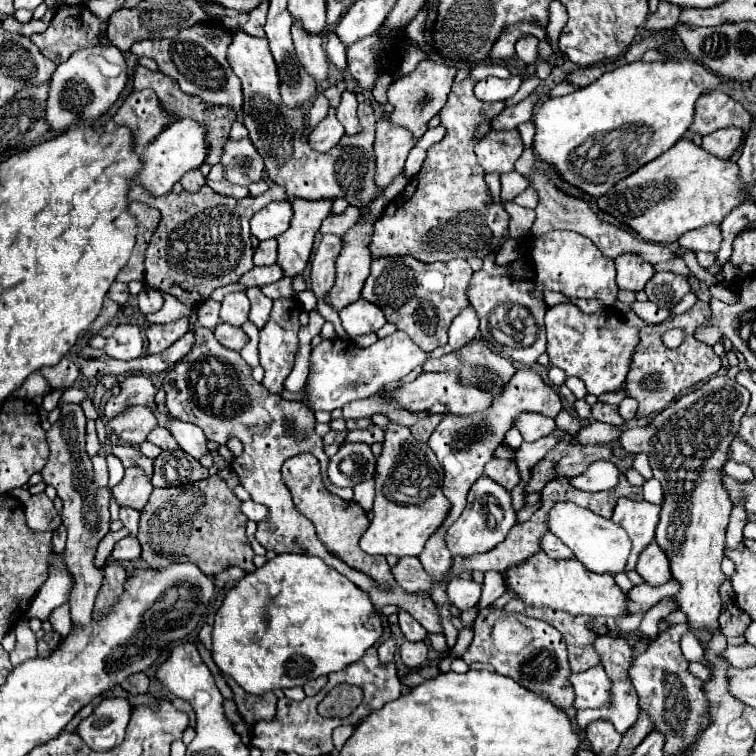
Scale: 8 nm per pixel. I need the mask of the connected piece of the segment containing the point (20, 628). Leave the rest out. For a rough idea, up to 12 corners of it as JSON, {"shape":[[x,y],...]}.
{"shape":[[18,622],[16,648],[10,652],[12,666],[38,656],[36,636],[28,622]]}

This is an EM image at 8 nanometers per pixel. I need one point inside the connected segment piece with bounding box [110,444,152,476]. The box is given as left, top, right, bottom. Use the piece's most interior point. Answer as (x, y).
(129, 455)

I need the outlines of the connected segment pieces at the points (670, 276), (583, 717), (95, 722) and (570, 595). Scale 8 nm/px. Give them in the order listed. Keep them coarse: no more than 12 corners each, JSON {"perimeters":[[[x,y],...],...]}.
{"perimeters":[[[656,272],[644,288],[650,302],[674,308],[688,278]],[[614,680],[610,704],[578,710],[576,724],[610,720],[624,734],[638,720],[638,696],[630,680]],[[106,696],[78,726],[96,752],[124,740],[128,698]],[[538,552],[508,570],[530,606],[628,614],[614,574]]]}

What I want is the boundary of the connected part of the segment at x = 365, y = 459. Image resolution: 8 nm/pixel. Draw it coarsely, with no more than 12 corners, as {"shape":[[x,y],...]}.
{"shape":[[346,442],[330,458],[334,486],[354,488],[374,476],[368,444]]}

